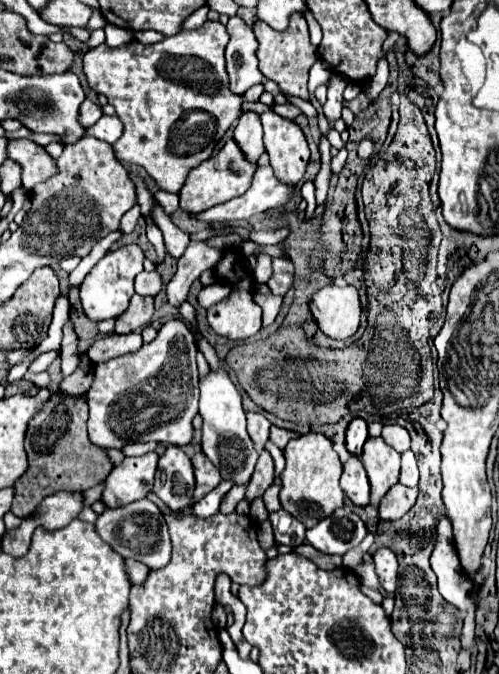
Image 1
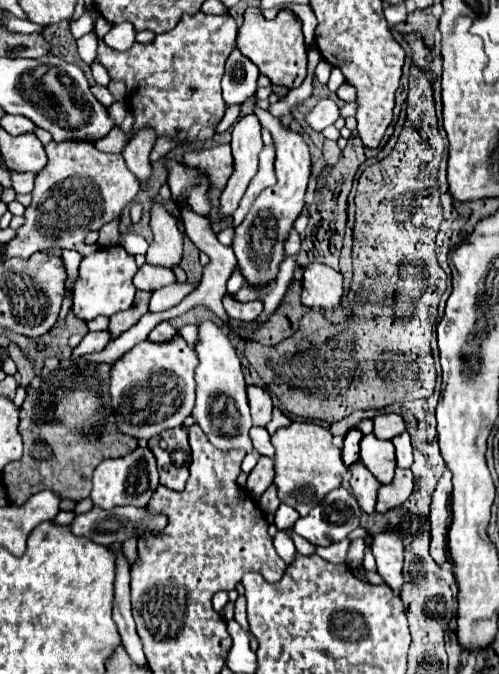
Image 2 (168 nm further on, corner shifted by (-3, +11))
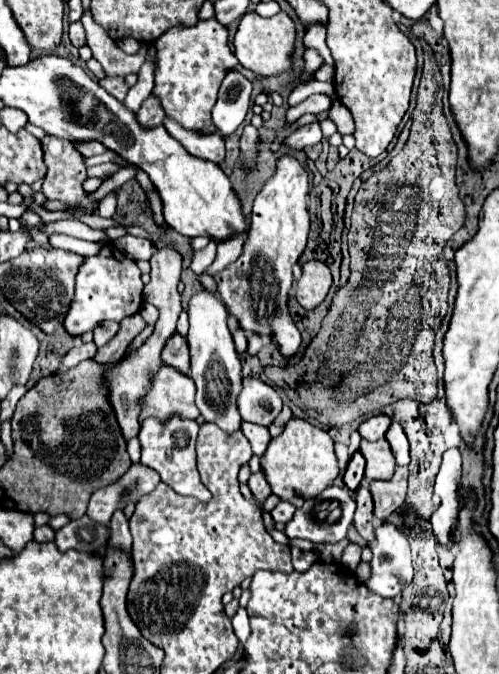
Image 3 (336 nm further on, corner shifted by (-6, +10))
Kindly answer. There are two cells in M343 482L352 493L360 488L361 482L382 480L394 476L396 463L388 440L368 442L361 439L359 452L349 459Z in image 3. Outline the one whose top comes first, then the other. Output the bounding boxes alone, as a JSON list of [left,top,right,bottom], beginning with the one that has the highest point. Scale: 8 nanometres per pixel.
[[359,438,396,482],[343,452,365,493]]

